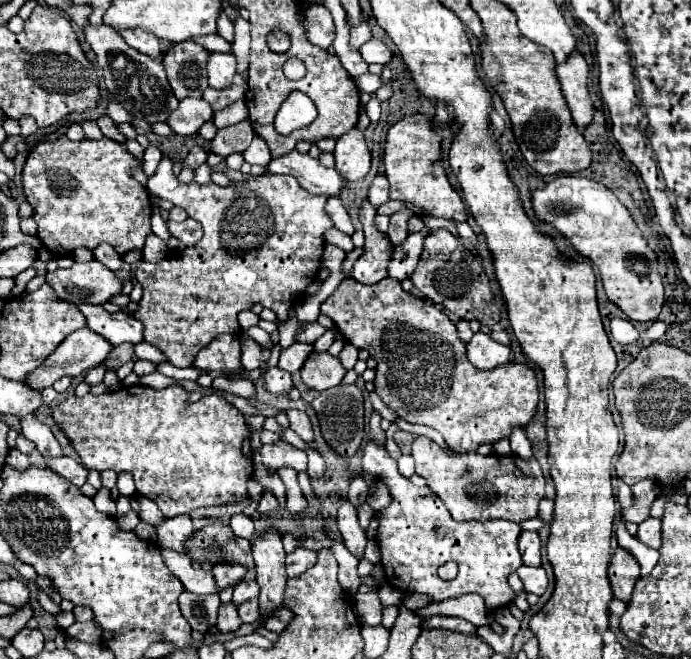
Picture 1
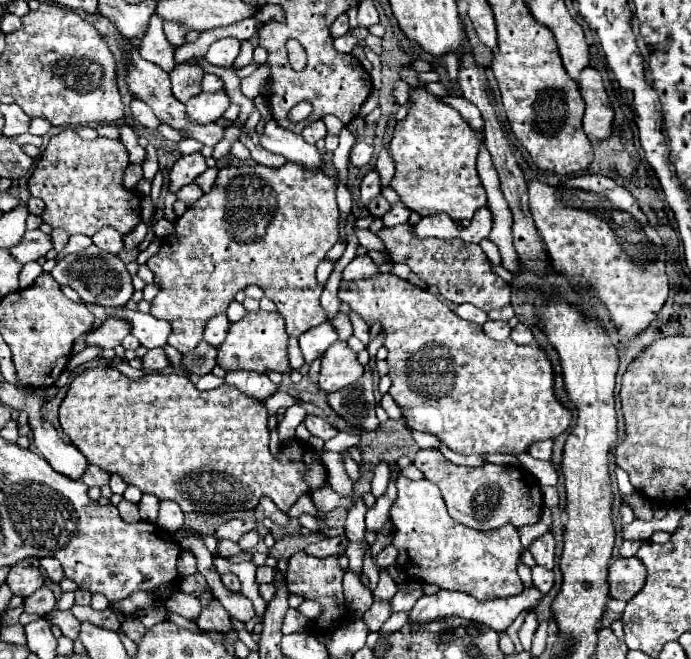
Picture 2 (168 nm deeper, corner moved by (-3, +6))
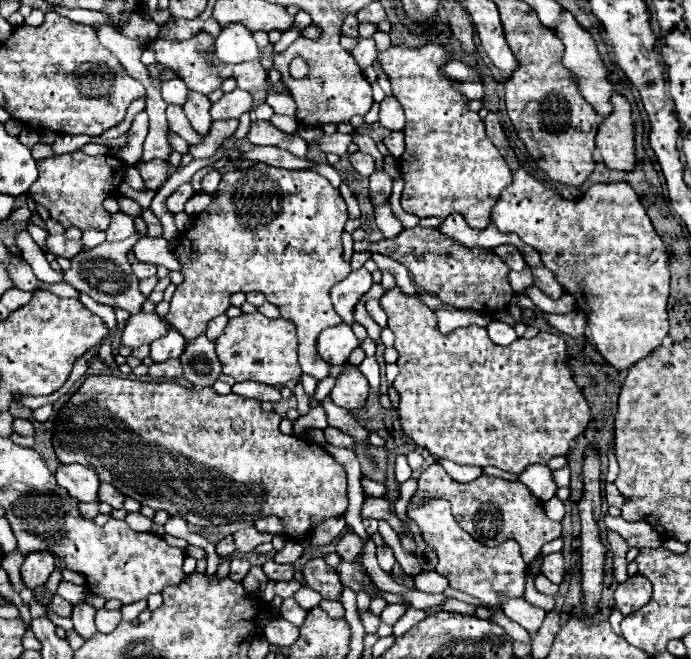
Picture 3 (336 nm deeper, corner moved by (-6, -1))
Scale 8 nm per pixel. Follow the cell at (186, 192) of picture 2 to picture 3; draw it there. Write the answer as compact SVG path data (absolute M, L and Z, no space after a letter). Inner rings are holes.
M218 170L208 172L208 174L202 178L202 186L206 188L208 194L214 194L214 192L216 192L216 188L218 188L218 184L220 184L220 178L222 178L222 174L220 174Z

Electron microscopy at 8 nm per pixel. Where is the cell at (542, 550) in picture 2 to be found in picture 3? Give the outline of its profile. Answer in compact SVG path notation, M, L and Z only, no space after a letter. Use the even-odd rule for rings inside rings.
M548 554L548 556L544 556L542 574L544 574L550 582L560 584L560 582L564 580L564 556L562 556L562 554Z

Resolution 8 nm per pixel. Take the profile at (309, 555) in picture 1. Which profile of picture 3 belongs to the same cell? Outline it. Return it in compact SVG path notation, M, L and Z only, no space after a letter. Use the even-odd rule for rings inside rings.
M348 530L340 538L340 542L338 542L338 556L342 560L346 560L346 562L354 562L360 552L362 552L362 540L360 540L360 536L356 532Z

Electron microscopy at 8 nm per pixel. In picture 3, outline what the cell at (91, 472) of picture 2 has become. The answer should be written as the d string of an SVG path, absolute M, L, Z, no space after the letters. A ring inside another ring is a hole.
M100 484L100 502L106 502L114 510L118 510L118 508L122 508L124 496L112 484Z

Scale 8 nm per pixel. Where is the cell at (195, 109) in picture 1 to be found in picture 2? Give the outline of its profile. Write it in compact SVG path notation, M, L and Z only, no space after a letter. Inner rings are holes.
M217 91L217 93L199 93L195 97L191 97L187 103L187 117L191 121L197 123L211 123L215 119L219 119L225 109L229 107L229 97L225 91Z

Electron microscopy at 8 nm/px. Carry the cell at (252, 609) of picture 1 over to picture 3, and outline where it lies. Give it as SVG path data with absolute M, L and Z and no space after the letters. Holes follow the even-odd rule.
M298 580L278 582L278 584L276 584L276 594L282 596L282 598L290 598L290 596L294 596L300 588L302 588L302 582L298 582Z

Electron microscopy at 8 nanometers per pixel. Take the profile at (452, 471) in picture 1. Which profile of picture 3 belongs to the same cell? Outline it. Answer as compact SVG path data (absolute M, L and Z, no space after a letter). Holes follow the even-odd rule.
M432 464L418 478L418 490L412 498L414 504L426 504L428 498L444 498L452 504L456 522L480 544L498 546L506 540L516 540L522 548L524 562L530 564L542 550L542 546L554 538L560 538L560 522L552 522L544 514L542 502L522 482L510 482L504 478L480 476L468 484L454 482L440 464Z

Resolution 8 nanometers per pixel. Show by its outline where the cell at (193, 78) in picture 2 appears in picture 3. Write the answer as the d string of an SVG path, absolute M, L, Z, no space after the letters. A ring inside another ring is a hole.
M190 92L188 102L184 104L184 112L186 112L192 128L196 128L196 132L200 132L200 136L206 136L212 126L210 106L212 106L210 100L198 92Z

